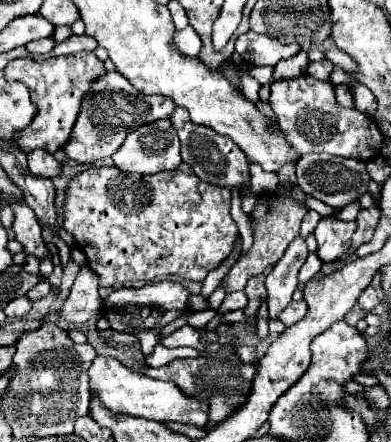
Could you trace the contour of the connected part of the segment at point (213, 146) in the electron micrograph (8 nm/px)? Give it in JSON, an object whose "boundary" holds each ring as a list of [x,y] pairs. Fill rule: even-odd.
{"boundary":[[[176,108],[172,114],[172,126],[176,128],[180,142],[182,142],[182,160],[194,170],[194,174],[210,184],[216,186],[224,186],[224,188],[242,188],[248,180],[250,180],[250,172],[248,172],[248,160],[244,156],[244,152],[226,136],[216,134],[214,130],[206,128],[206,126],[194,126],[186,114],[186,110]]]}

